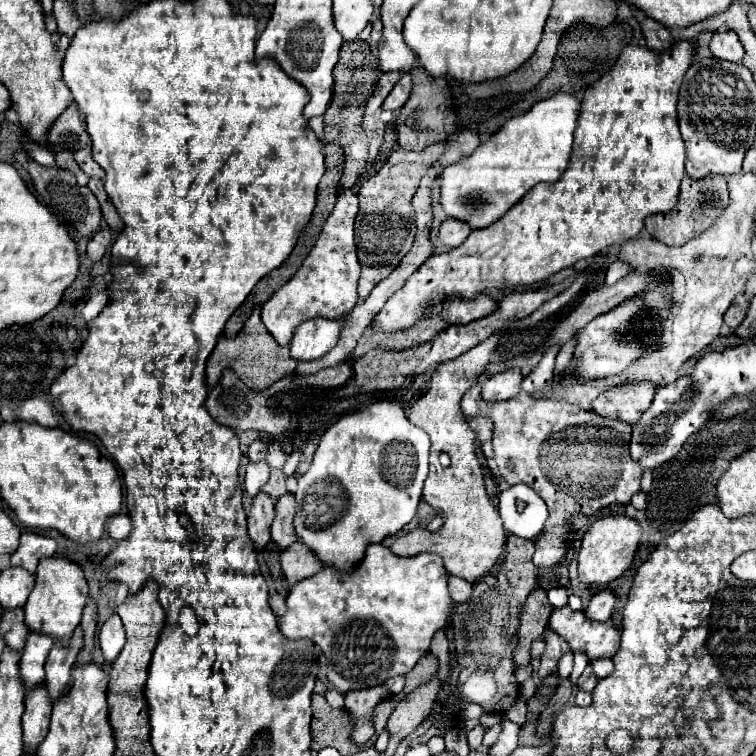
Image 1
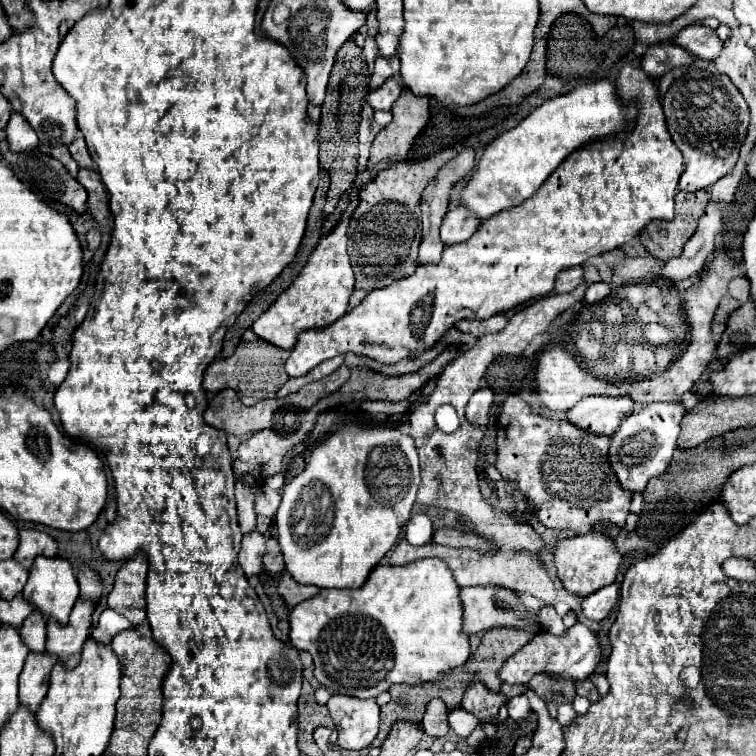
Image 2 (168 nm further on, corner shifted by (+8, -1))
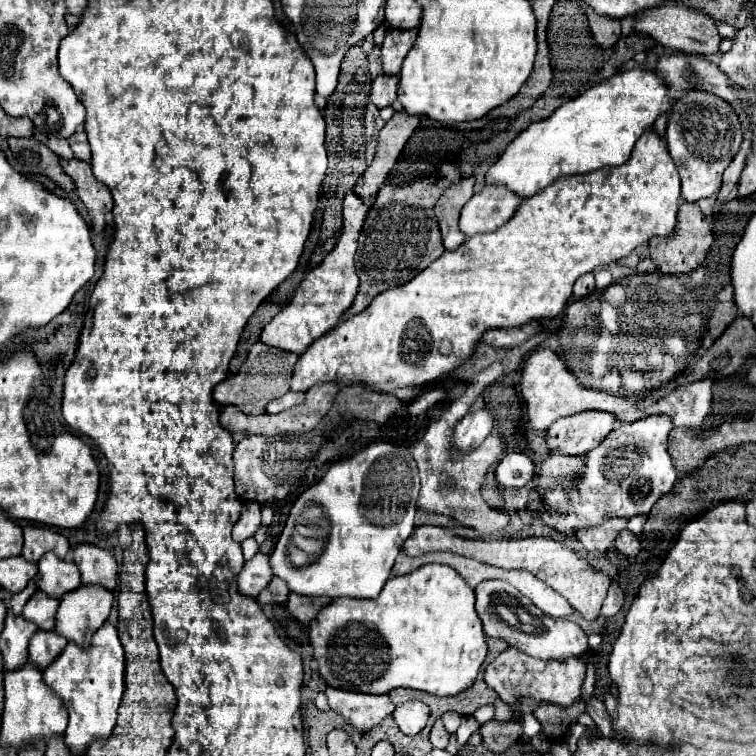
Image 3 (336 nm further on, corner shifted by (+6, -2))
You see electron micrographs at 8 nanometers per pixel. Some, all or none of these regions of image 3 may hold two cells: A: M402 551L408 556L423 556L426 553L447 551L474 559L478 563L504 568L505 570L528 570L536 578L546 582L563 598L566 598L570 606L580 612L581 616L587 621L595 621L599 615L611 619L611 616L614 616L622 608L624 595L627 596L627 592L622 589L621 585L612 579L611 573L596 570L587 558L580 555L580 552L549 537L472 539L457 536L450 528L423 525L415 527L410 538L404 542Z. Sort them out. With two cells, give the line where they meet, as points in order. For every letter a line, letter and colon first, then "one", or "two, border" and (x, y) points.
A: two, border (614, 582), (607, 589), (598, 611), (599, 614)

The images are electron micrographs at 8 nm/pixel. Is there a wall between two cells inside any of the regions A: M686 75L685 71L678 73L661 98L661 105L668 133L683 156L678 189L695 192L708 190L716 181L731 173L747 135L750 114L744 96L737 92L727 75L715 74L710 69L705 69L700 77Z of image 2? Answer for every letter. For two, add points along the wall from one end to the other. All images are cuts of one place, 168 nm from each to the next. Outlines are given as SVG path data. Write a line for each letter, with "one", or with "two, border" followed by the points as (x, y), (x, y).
A: one

